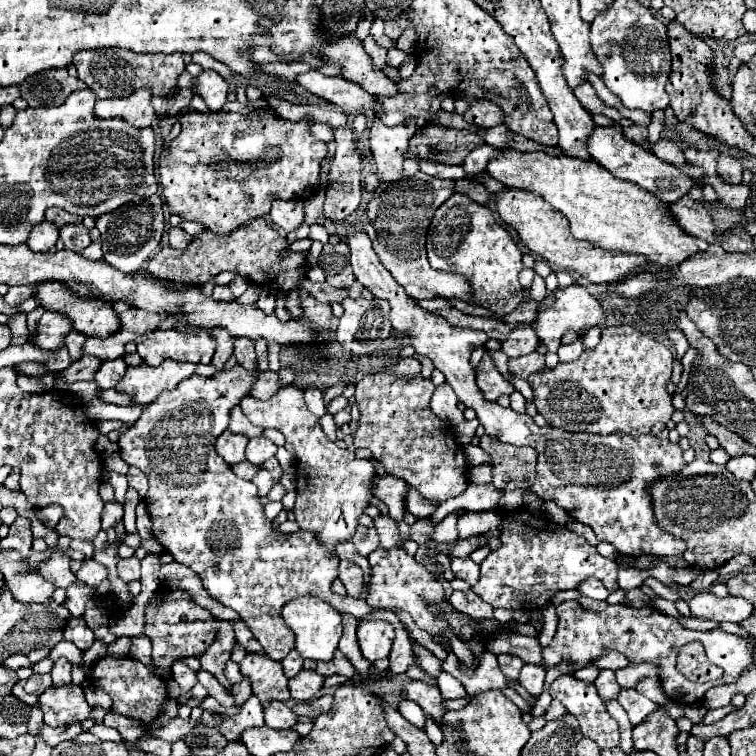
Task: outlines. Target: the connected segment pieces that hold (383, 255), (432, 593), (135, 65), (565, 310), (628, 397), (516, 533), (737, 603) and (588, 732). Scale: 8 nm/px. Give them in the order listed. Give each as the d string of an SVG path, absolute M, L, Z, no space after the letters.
M417 172L409 180L397 180L397 184L387 184L381 192L381 208L377 212L377 220L373 222L377 232L377 238L373 240L373 250L377 252L381 264L399 282L399 286L403 286L405 292L415 300L431 300L437 296L457 298L463 302L471 300L469 282L461 274L457 276L453 272L433 270L425 254L425 238L433 212L451 194L453 194L453 180L439 180L423 172Z
M401 546L397 548L377 548L375 552L371 552L367 556L369 560L369 566L371 566L371 578L369 578L369 596L367 596L367 604L373 606L373 608L391 608L391 610L403 610L403 612L409 612L411 618L415 620L415 624L421 628L421 630L427 630L427 632L443 632L443 630L451 630L453 628L433 616L427 608L429 606L439 606L439 610L451 610L453 606L445 600L445 594L443 594L443 584L435 578L433 572L429 572L423 564L419 564L413 556L409 556Z
M123 48L77 52L77 56L73 56L73 64L79 72L79 80L83 80L103 100L129 96L143 86L151 88L155 96L165 98L177 88L177 78L185 70L181 54L135 54Z
M571 284L567 288L557 288L553 292L555 296L555 302L553 302L553 308L545 308L545 312L539 312L537 314L537 320L535 320L535 332L537 336L541 338L541 342L545 344L545 348L549 352L557 352L561 344L561 336L567 332L567 330L589 330L593 326L599 326L605 322L605 314L601 310L601 304L581 286L581 284Z
M629 326L605 328L601 342L593 350L583 350L583 354L573 362L559 362L555 368L545 368L549 372L535 372L527 378L533 388L533 402L537 412L547 420L549 426L563 428L567 432L593 432L593 434L629 434L633 438L649 434L657 422L669 422L673 414L671 396L665 386L673 370L673 354L663 344L637 332Z
M515 510L501 514L501 530L503 546L481 562L481 580L473 586L473 592L493 608L543 608L559 590L575 588L587 576L599 578L609 592L619 590L619 564L613 558L603 558L595 546L573 534L567 526L553 524L525 510Z
M697 594L691 602L691 612L697 618L717 620L717 622L743 622L751 616L753 604L745 598L717 598L715 594Z
M565 674L551 684L551 696L579 720L579 728L585 738L591 738L599 748L619 746L619 726L607 714L607 708L597 696L597 688L593 688L593 684Z

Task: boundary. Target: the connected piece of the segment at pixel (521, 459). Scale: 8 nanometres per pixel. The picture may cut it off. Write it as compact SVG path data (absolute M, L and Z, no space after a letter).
M483 436L479 446L493 458L493 486L503 490L527 490L535 482L537 452L529 446L513 446Z

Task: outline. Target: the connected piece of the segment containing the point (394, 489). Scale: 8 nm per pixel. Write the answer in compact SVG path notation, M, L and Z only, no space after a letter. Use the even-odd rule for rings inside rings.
M375 476L373 478L375 496L381 498L387 504L389 516L393 516L393 520L397 520L399 530L401 530L403 536L407 536L407 530L409 530L409 526L403 522L407 488L409 486L401 478L395 478L395 476Z

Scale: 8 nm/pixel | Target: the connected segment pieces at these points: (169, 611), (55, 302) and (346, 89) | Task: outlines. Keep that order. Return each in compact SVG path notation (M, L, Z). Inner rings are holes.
M159 586L155 596L161 596L161 604L157 604L157 608L145 608L145 636L153 642L153 668L169 670L173 660L185 656L199 658L201 652L213 644L213 636L217 634L217 628L213 628L213 614L207 608L193 604L193 600L189 600L189 594L181 592L181 588Z
M39 284L35 290L35 300L45 310L65 314L73 328L85 336L105 338L119 330L119 320L111 304L97 298L79 298L63 284Z
M309 70L305 74L299 74L295 82L305 90L309 90L311 94L339 106L347 114L377 110L377 98L373 94L365 92L361 86L341 76L329 78L329 76L323 76L319 70Z

